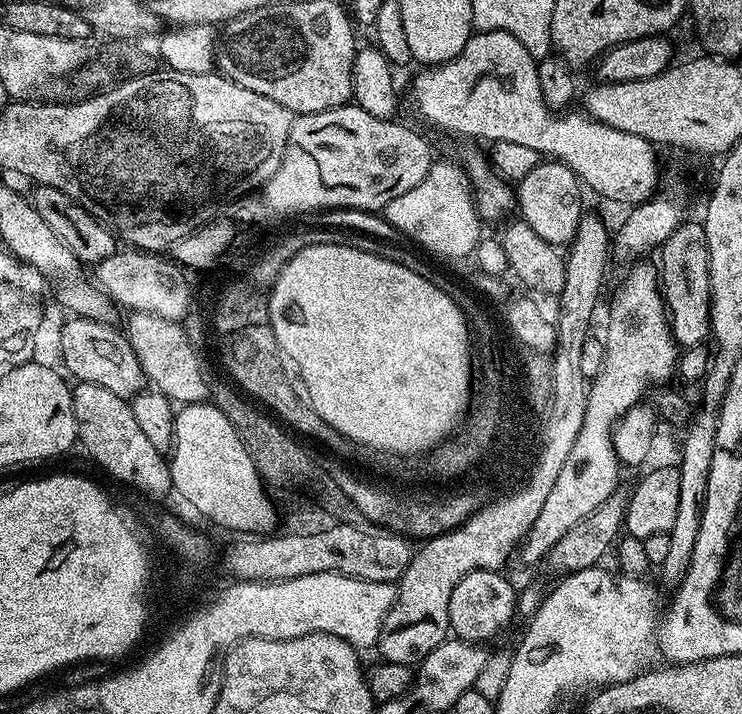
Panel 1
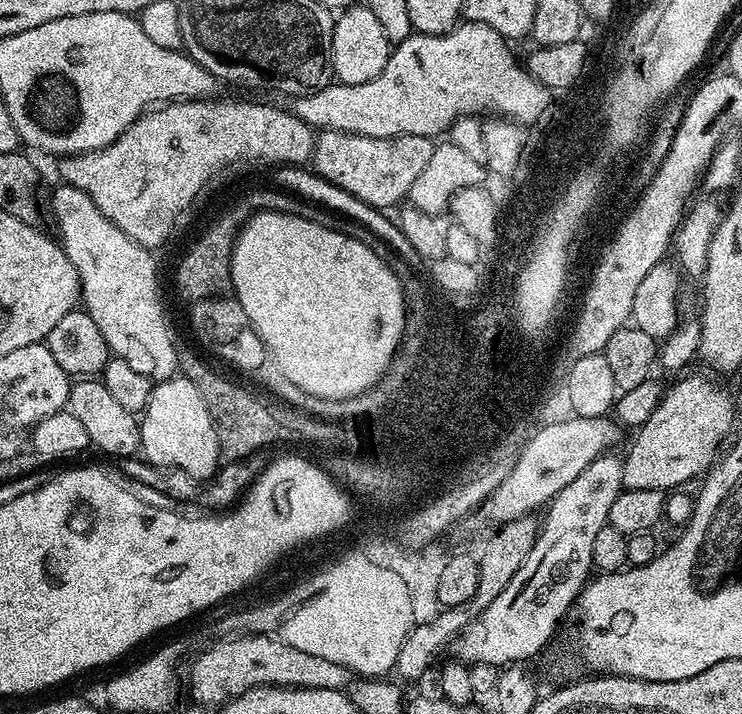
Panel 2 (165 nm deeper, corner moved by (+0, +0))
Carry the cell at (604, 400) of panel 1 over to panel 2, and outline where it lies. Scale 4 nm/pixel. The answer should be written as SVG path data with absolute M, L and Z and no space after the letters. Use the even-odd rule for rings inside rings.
M532 514L515 519L514 522L506 523L501 528L495 529L489 536L482 552L478 554L480 563L479 582L477 592L467 604L441 609L441 612L430 623L416 624L412 632L403 643L399 651L398 662L395 671L406 680L416 680L423 676L434 660L434 654L451 645L458 633L467 627L486 606L494 602L506 588L506 583L514 578L514 574L521 569L522 563L529 557L539 532L539 519Z

